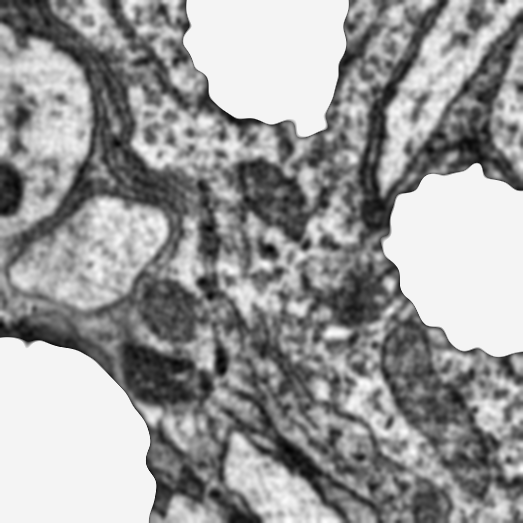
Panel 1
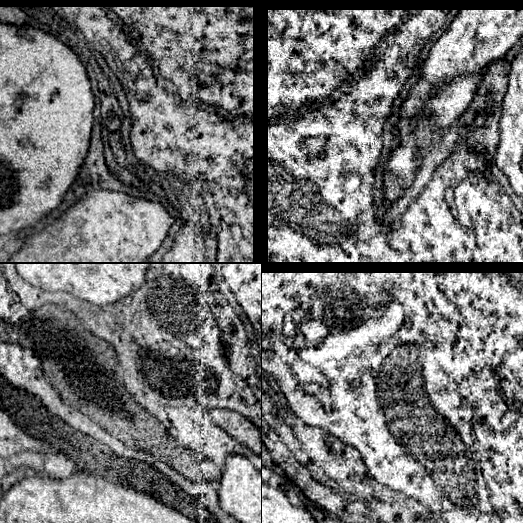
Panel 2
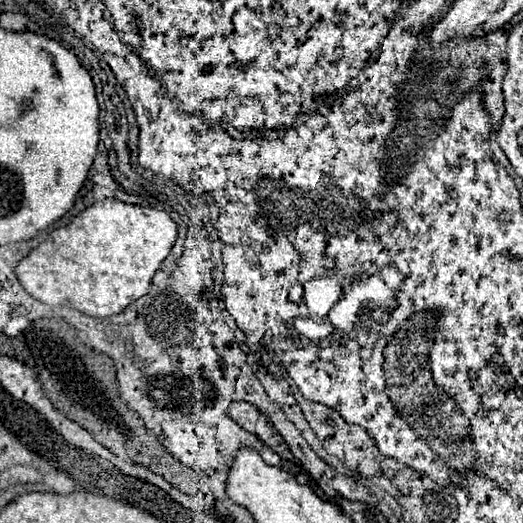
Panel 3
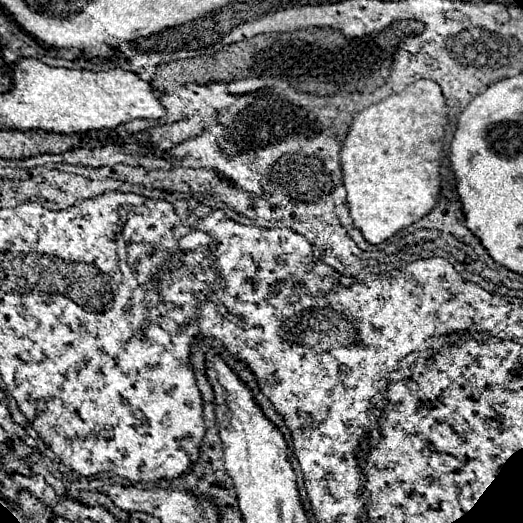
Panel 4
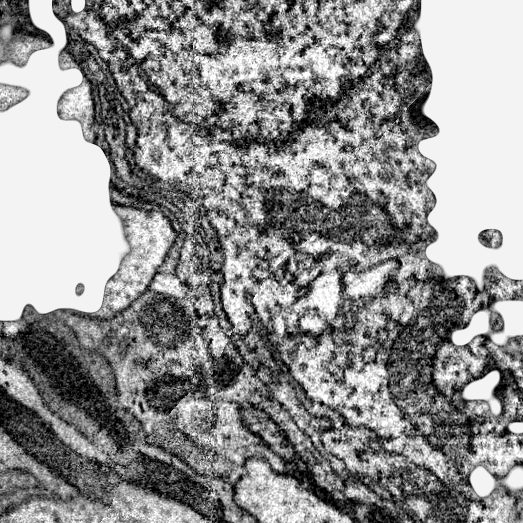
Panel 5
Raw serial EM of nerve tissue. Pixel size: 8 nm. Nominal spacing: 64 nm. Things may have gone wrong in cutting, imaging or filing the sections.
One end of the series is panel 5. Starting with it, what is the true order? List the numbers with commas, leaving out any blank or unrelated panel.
5, 3, 2, 1, 4

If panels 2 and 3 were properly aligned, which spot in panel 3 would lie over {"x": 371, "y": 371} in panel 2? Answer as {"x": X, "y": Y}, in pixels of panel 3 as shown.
{"x": 377, "y": 347}

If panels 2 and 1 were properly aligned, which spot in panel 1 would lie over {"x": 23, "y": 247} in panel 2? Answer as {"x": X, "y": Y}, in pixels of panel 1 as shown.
{"x": 27, "y": 254}

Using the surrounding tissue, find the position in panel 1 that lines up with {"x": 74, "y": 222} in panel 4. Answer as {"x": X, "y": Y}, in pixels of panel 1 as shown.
{"x": 368, "y": 411}

